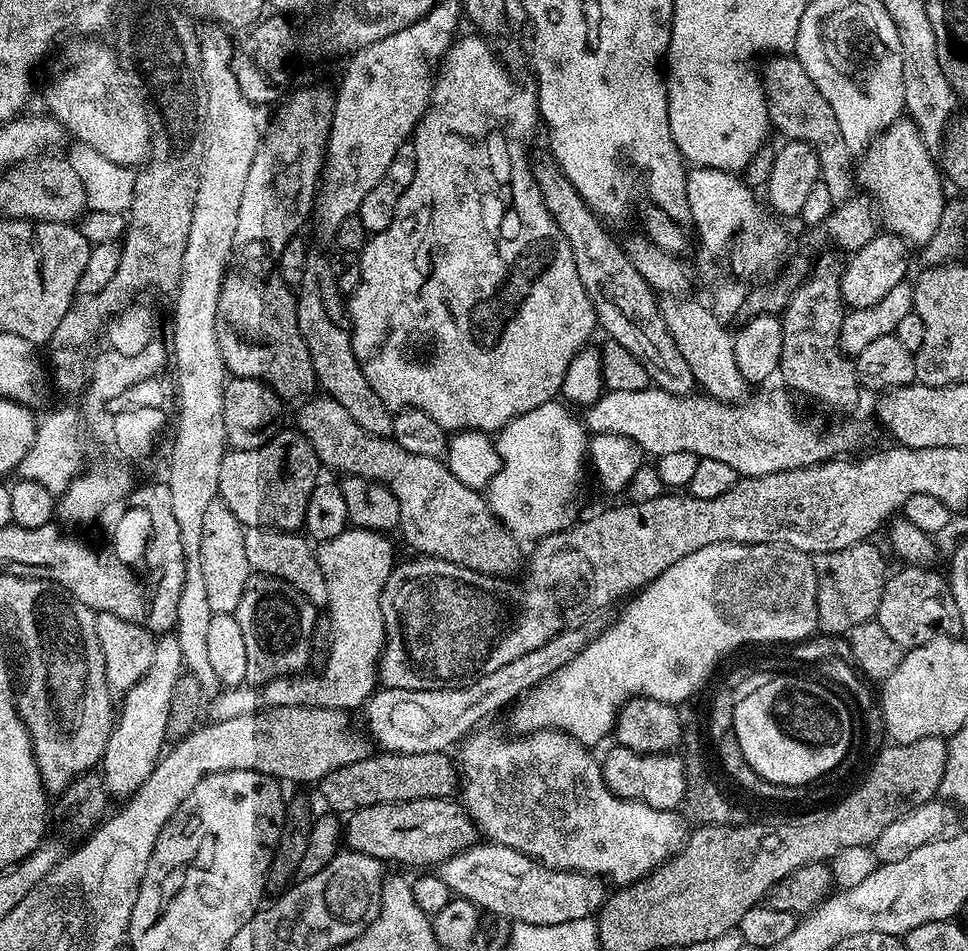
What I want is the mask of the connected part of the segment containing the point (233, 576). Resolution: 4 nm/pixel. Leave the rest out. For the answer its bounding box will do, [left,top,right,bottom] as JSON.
[200,498,250,613]

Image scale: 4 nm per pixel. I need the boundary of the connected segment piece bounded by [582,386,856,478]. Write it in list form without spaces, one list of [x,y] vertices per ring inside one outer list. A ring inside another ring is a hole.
[[[649,386],[646,390],[605,391],[599,400],[583,409],[582,421],[589,433],[625,435],[645,453],[653,452],[653,457],[656,458],[675,454],[678,450],[690,450],[690,454],[701,458],[718,458],[718,462],[726,462],[726,466],[735,470],[740,478],[778,474],[795,468],[813,468],[815,464],[843,457],[855,446],[856,432],[852,428],[844,428],[841,432],[832,432],[827,436],[826,433],[811,428],[806,421],[799,420],[796,408],[792,405],[793,397],[787,391],[784,392],[764,392],[761,396],[753,395],[743,402],[726,404],[707,394],[675,396],[655,386]]]

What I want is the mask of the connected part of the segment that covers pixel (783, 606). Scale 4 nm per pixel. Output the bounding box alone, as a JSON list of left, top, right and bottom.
[511,544,818,746]

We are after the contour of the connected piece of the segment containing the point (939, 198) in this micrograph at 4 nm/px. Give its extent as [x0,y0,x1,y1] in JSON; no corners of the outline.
[854,118,946,245]

